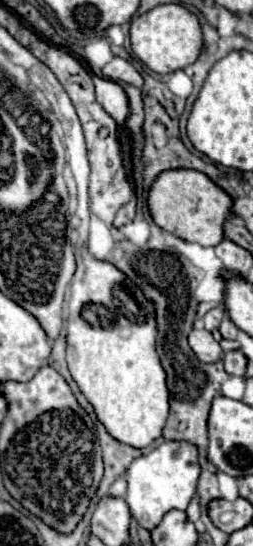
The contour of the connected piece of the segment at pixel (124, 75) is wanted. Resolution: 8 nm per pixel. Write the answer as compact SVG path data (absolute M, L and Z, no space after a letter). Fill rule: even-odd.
M115 57L109 65L105 65L103 75L107 75L109 79L113 79L117 83L129 83L135 87L143 87L143 83L145 83L141 73L135 69L135 65L121 57Z

